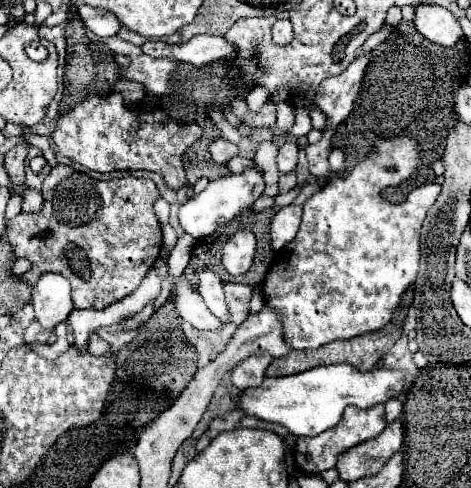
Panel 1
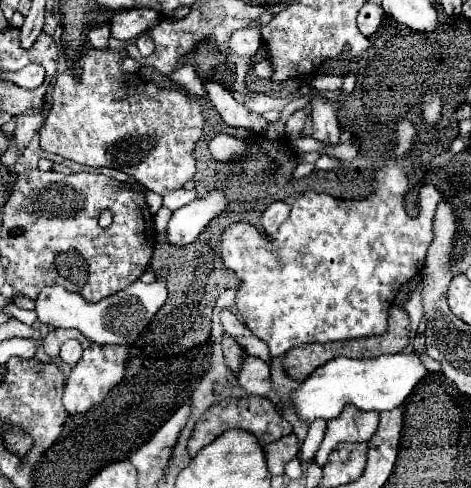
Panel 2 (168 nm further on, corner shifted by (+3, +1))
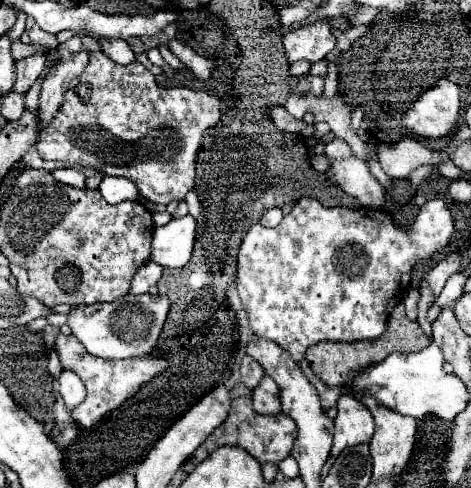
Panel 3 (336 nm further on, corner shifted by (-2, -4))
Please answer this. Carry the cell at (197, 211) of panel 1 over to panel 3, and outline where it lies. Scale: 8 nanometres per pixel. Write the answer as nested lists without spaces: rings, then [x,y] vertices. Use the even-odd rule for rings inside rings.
[[[190,215],[172,219],[164,227],[156,227],[152,235],[150,261],[162,267],[184,267],[194,247],[196,223]]]

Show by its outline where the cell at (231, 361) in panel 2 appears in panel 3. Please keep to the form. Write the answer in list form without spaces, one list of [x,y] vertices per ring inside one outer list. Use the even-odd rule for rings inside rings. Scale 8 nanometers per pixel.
[[[246,355],[244,361],[242,361],[240,373],[242,373],[242,381],[244,381],[244,385],[250,387],[250,389],[254,389],[254,387],[260,383],[260,379],[264,377],[264,369],[262,369],[252,357],[248,357],[248,355]]]

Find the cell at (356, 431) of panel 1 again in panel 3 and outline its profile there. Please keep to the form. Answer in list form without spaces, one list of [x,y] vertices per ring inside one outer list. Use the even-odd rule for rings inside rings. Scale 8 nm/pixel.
[[[342,395],[338,399],[338,415],[334,419],[334,445],[330,457],[338,457],[346,447],[368,443],[372,435],[372,413],[358,399],[352,399],[352,395]]]

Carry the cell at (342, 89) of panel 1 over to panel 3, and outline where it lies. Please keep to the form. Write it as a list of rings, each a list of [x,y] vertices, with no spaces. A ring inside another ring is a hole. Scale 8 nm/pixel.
[[[334,139],[326,145],[324,153],[332,159],[332,167],[326,173],[332,183],[362,203],[362,207],[384,211],[386,191],[370,173],[364,161],[356,159],[346,141]]]

